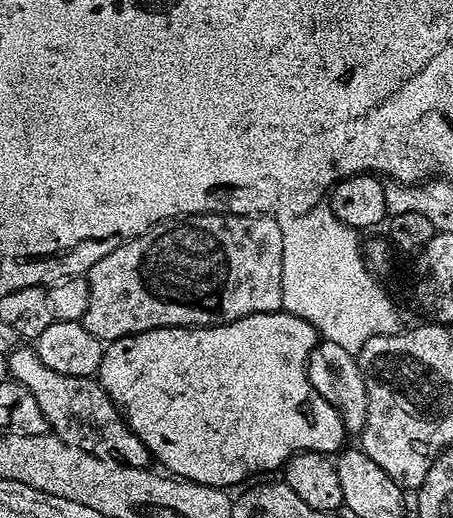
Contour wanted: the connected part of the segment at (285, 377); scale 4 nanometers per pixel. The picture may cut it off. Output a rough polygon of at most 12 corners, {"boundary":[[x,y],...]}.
{"boundary":[[283,312],[107,343],[98,381],[188,480],[345,445]]}

